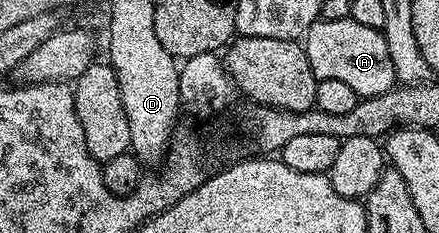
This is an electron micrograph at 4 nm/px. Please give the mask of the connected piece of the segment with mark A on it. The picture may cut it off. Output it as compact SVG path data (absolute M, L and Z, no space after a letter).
M351 19L343 20L322 20L313 21L308 32L303 37L303 47L307 54L307 62L311 62L311 70L317 81L335 78L355 90L358 98L366 96L378 96L387 90L391 90L398 83L395 74L395 66L391 62L391 54L387 54L387 42L384 31L372 28L371 26L359 26L359 22Z

